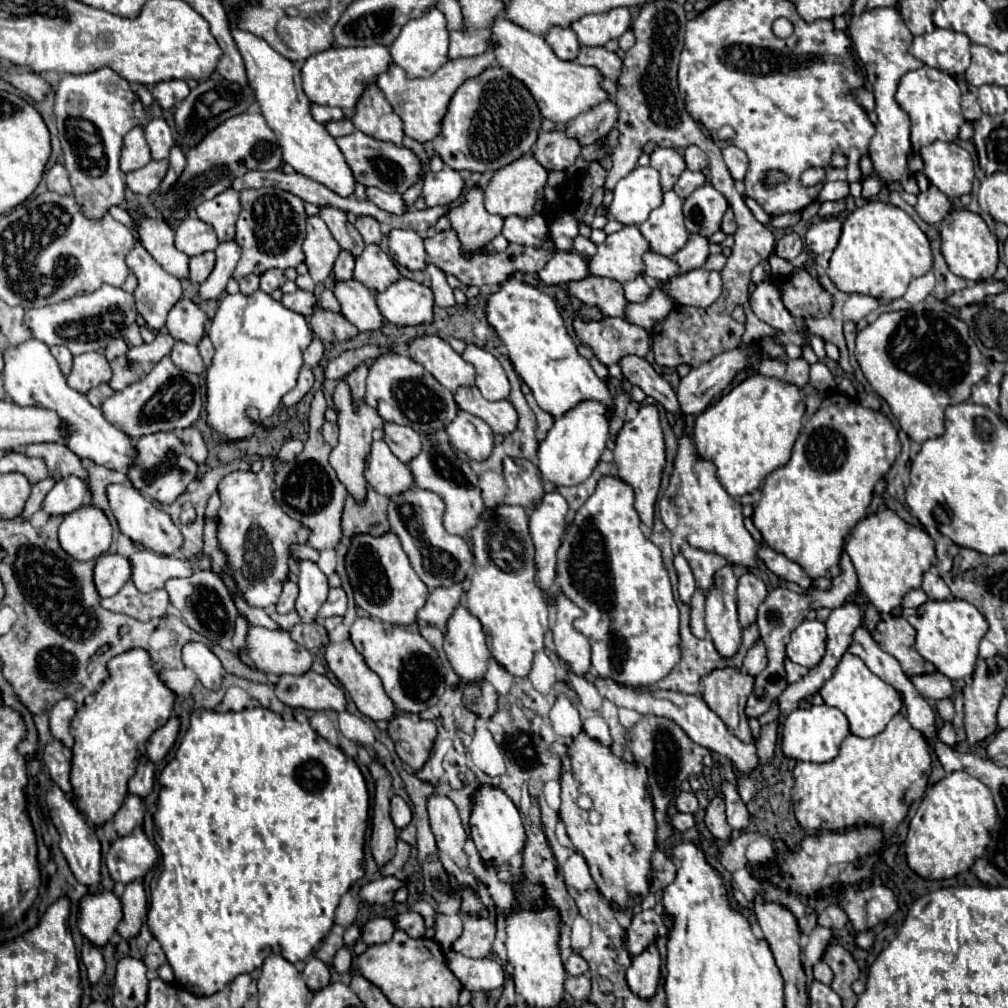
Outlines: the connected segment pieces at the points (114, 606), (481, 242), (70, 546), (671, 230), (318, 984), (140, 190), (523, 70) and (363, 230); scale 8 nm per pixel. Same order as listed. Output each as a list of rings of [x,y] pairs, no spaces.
[[[127,581],[125,587],[113,595],[101,601],[105,609],[111,609],[115,613],[125,613],[131,615],[139,621],[149,621],[155,617],[163,617],[165,609],[169,605],[169,597],[165,589],[157,589],[151,593],[141,593],[133,581]]]
[[[475,187],[467,195],[465,203],[449,211],[451,229],[457,233],[463,257],[487,251],[491,241],[501,235],[503,219],[487,213],[483,205],[483,189]]]
[[[81,505],[59,525],[59,543],[77,561],[91,561],[109,551],[111,523],[95,505]]]
[[[667,191],[663,195],[663,203],[651,211],[647,221],[639,225],[639,231],[649,241],[653,253],[671,257],[687,243],[689,233],[683,223],[681,205],[683,201],[677,197],[677,193]]]
[[[311,957],[311,959],[307,961],[301,977],[305,979],[305,983],[307,983],[307,987],[309,987],[311,991],[319,991],[319,989],[323,989],[323,987],[329,985],[331,971],[329,971],[329,965],[327,965],[327,963],[323,963],[323,961],[317,959],[317,957]]]
[[[167,159],[149,161],[145,167],[127,173],[125,183],[133,193],[149,197],[155,189],[159,189],[159,185],[161,185],[161,181],[163,181],[163,177],[167,173],[167,165],[169,165]]]
[[[505,17],[495,19],[489,45],[495,47],[497,65],[527,85],[541,109],[541,115],[553,123],[565,125],[577,115],[611,99],[611,95],[601,87],[605,77],[595,67],[583,67],[577,61],[561,61],[543,37],[527,33],[527,29],[519,29],[519,25],[511,25]]]
[[[359,217],[355,221],[355,229],[361,233],[365,243],[379,243],[381,241],[381,229],[379,223],[373,217]]]

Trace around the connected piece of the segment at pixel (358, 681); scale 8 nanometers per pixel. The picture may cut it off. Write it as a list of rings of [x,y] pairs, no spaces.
[[[329,641],[329,643],[327,643],[327,653],[325,653],[325,657],[327,657],[329,669],[331,669],[331,671],[335,673],[335,677],[341,681],[341,685],[349,691],[349,695],[351,695],[351,699],[355,701],[357,709],[359,709],[365,717],[373,719],[375,723],[379,723],[379,721],[389,723],[389,721],[395,717],[397,709],[395,709],[393,701],[387,697],[385,689],[383,689],[383,685],[381,685],[381,681],[379,681],[379,675],[373,673],[373,671],[365,665],[363,657],[359,657],[359,653],[357,653],[357,649],[351,645],[351,641],[345,641],[345,643],[333,643],[333,641]]]

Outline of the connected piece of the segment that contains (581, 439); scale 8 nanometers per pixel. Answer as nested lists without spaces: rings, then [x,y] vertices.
[[[585,401],[577,405],[563,417],[555,419],[553,427],[547,433],[547,439],[539,445],[539,475],[553,487],[571,487],[583,483],[591,477],[601,453],[605,451],[605,443],[609,439],[609,419],[605,415],[603,405],[597,401]]]

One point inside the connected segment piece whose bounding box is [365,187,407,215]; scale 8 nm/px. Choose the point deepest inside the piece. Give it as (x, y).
(391, 202)

